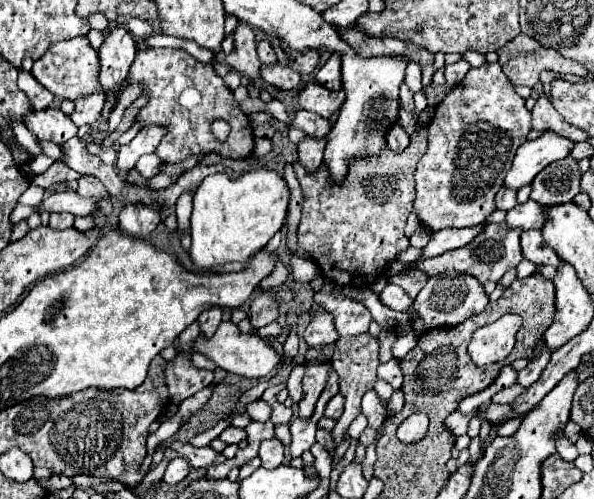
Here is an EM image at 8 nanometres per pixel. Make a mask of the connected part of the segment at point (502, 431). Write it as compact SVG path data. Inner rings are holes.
M515 417L515 419L509 419L501 425L497 425L497 435L513 435L519 429L521 421L523 421L523 417Z

